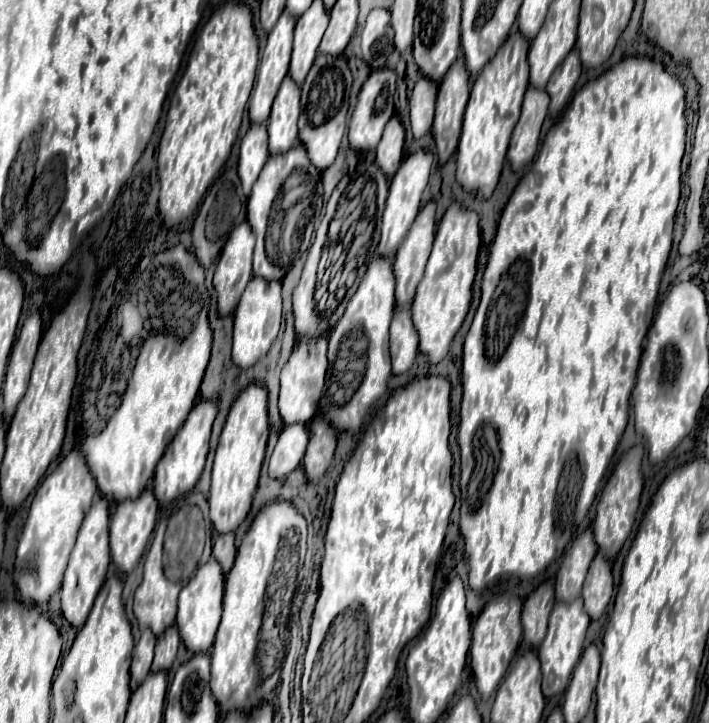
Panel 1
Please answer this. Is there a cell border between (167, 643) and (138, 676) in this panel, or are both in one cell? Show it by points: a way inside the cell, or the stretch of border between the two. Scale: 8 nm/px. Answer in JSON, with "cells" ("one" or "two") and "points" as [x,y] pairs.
{"cells":"two","points":[[151,672],[152,662],[154,661],[154,648],[156,645],[156,636]]}

